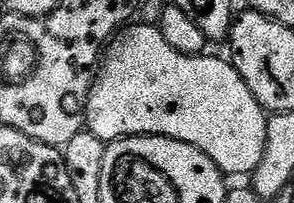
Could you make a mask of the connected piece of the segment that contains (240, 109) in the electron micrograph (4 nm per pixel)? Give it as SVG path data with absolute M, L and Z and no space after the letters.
M135 23L128 24L111 38L97 66L97 72L94 74L91 82L89 99L87 100L86 132L97 135L97 139L101 139L105 143L117 141L125 137L168 137L169 139L177 139L181 143L189 143L193 147L197 147L197 151L209 155L209 159L213 159L213 163L217 163L217 167L225 175L231 175L231 173L250 175L254 173L255 169L261 163L261 155L265 151L268 114L265 112L263 106L257 103L253 91L249 91L245 79L239 77L239 72L235 70L230 60L223 58L222 61L219 57L179 53L173 47L169 47L169 43L165 43L165 35L160 31L158 24L134 24Z

